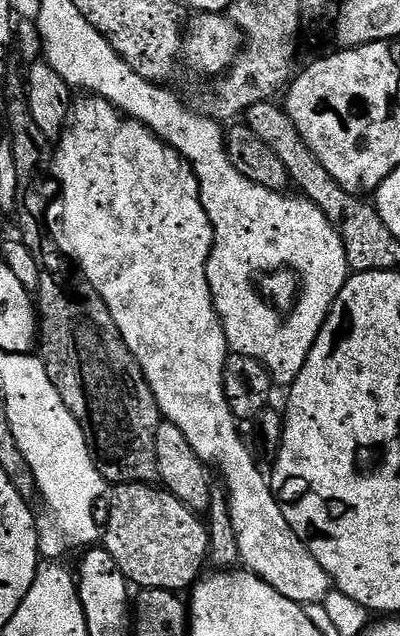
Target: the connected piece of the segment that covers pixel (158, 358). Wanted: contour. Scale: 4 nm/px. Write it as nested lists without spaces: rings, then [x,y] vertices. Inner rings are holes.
[[[84,96],[73,105],[72,117],[68,119],[68,125],[65,126],[63,134],[58,139],[58,145],[54,150],[54,173],[58,183],[58,206],[60,202],[60,231],[56,234],[55,245],[58,247],[65,259],[74,261],[80,265],[80,270],[84,273],[83,281],[92,289],[98,292],[98,296],[102,296],[102,300],[106,304],[106,308],[110,308],[110,316],[114,316],[114,324],[118,324],[118,330],[122,332],[122,338],[126,340],[126,344],[130,348],[130,352],[138,360],[138,364],[142,368],[144,378],[150,384],[150,388],[154,392],[154,398],[158,400],[158,408],[161,415],[167,421],[178,424],[178,428],[182,428],[182,433],[186,435],[186,440],[190,440],[190,448],[194,448],[194,452],[198,452],[198,456],[213,471],[218,472],[224,477],[224,482],[228,485],[226,497],[228,500],[229,510],[234,520],[234,530],[238,536],[238,546],[240,548],[240,562],[251,573],[257,574],[266,584],[270,584],[270,588],[274,588],[282,596],[286,596],[286,600],[291,602],[299,602],[305,608],[311,608],[317,604],[323,603],[325,596],[334,589],[334,583],[329,574],[324,571],[322,564],[318,564],[318,560],[314,560],[314,556],[308,551],[308,546],[294,532],[294,528],[290,528],[290,524],[286,520],[286,516],[282,512],[280,502],[276,499],[276,494],[272,490],[271,481],[260,471],[260,466],[256,463],[257,455],[248,451],[248,446],[244,443],[244,438],[240,435],[238,419],[235,412],[230,408],[228,397],[226,396],[226,388],[224,387],[224,369],[228,363],[228,341],[226,340],[226,332],[222,328],[222,320],[218,316],[218,312],[214,308],[214,300],[210,292],[210,284],[206,276],[206,268],[210,260],[210,252],[214,244],[214,228],[210,224],[210,216],[206,216],[206,208],[202,208],[202,200],[200,199],[200,185],[192,171],[192,165],[182,157],[179,150],[168,145],[167,142],[161,140],[156,133],[150,128],[146,128],[138,120],[127,117],[114,104],[110,104],[105,98],[97,98],[95,96]]]

